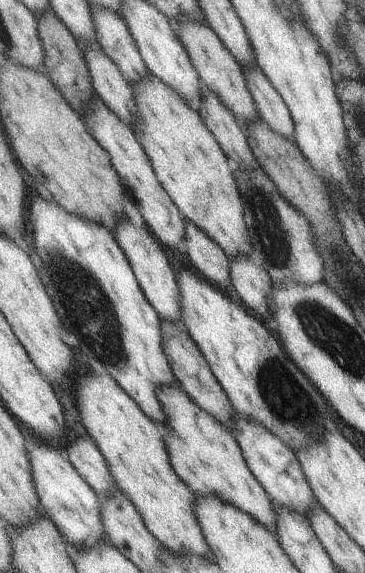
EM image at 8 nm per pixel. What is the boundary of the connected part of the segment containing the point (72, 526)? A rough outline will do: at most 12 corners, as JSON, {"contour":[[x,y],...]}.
{"contour":[[28,438],[39,506],[70,548],[108,538],[64,449]]}

